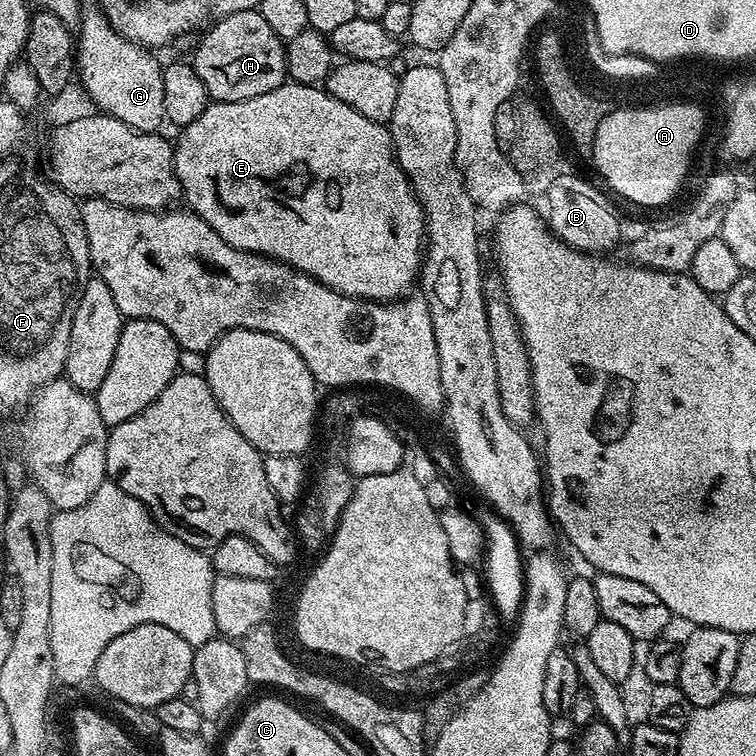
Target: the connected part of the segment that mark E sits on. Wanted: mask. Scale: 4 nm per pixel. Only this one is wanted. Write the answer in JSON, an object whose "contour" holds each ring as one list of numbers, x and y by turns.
{"contour":[[286,82,274,90,269,90,267,94,258,94,258,98,242,102,209,103,208,108,202,110,198,118,194,118,194,122,183,125,181,132,184,133,181,134,180,141,175,141,172,161,183,199,188,199,187,207,202,217,230,246,256,252,259,256,268,256,271,260,280,260,307,276,314,277,327,288,332,288,343,296,352,296,355,300,387,302,409,295,408,287,415,285,420,275,426,247,424,211,420,208,420,200,416,197,411,182,400,169,396,155,392,153,392,135,388,133,385,125,366,118,366,114,358,114,354,106,334,98,323,87]]}

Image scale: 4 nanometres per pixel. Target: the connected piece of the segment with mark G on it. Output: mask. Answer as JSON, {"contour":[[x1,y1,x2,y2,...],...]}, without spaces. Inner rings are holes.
{"contour":[[88,9,76,38,76,74,89,98,101,113,126,122,139,132,159,131,165,125,163,101,163,65,144,45,130,43,114,31,99,10]]}

